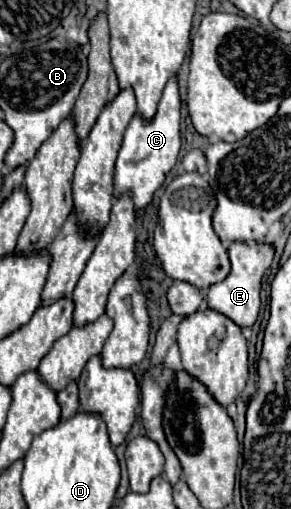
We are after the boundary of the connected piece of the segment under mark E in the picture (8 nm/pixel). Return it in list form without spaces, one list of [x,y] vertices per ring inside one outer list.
[[[232,242],[228,246],[232,270],[230,274],[218,282],[212,284],[208,290],[208,306],[212,310],[222,312],[230,320],[234,320],[238,326],[252,326],[258,318],[260,310],[260,282],[264,272],[270,268],[272,258],[274,258],[274,246],[264,244],[264,242]]]

